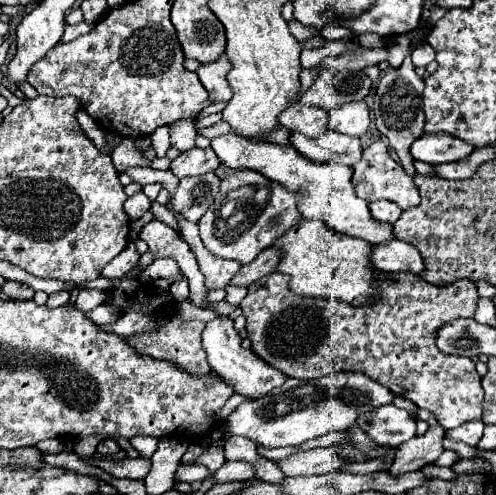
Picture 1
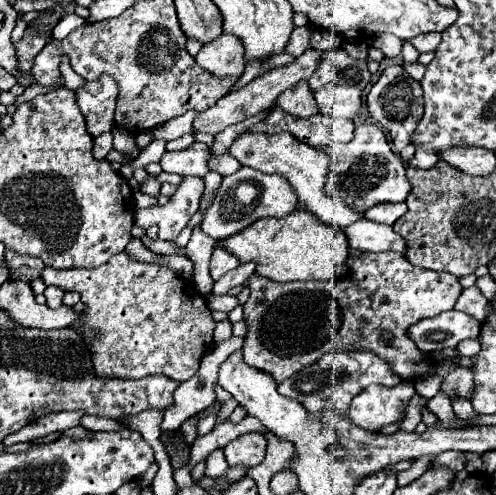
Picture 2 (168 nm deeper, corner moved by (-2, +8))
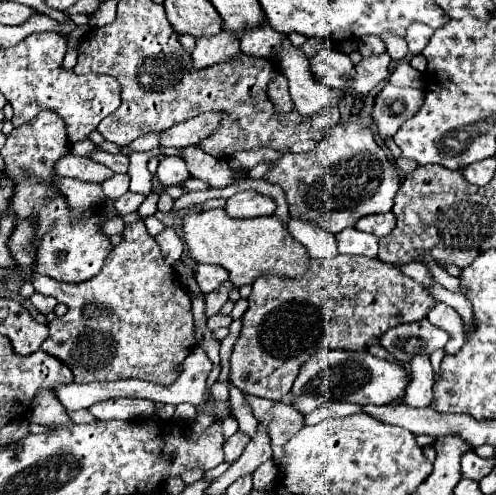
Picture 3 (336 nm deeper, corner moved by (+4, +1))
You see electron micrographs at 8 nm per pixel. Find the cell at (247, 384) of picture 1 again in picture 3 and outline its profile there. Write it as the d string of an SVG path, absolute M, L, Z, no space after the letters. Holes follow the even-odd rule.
M244 395L246 403L252 407L254 417L266 427L266 433L272 443L272 461L286 471L284 463L284 443L304 427L304 417L296 413L290 405L282 401L270 401L256 395Z

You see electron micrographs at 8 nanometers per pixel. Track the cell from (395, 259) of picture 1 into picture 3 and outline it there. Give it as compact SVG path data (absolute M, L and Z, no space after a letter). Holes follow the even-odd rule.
M356 227L340 231L336 235L336 243L338 243L338 253L366 255L366 257L376 257L378 255L378 239L376 239L376 235L358 231Z

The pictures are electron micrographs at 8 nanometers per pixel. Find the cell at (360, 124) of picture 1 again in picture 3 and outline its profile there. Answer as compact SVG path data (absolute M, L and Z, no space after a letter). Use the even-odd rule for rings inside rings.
M284 43L284 49L278 53L276 63L278 63L280 73L284 73L288 77L290 95L294 99L296 111L304 117L312 117L328 105L338 105L342 101L344 93L322 87L310 75L310 67L308 67L306 59L308 57L302 53L302 49L292 47L290 43Z

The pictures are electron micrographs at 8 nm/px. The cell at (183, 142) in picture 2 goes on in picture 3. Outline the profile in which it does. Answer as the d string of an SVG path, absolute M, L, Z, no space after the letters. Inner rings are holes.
M188 145L180 149L184 163L192 177L206 181L210 187L222 189L234 185L242 179L248 179L248 173L236 173L224 159L214 159L212 155L204 153L198 145Z

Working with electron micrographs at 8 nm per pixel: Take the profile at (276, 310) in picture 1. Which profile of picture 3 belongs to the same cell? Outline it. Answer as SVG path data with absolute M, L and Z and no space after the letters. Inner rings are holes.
M336 255L332 259L312 259L310 271L302 279L262 275L252 283L248 309L242 323L244 327L230 357L230 381L242 393L280 401L288 395L302 363L306 363L314 353L322 349L364 353L368 351L370 339L380 341L388 329L400 323L424 319L434 305L436 299L428 293L426 287L404 275L396 265L384 263L376 257L370 259L362 255Z

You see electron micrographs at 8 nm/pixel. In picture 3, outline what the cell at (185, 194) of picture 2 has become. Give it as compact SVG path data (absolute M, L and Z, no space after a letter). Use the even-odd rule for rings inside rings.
M164 227L158 235L156 235L156 243L160 245L162 249L162 255L166 259L166 263L174 265L180 257L182 257L182 251L184 251L184 243L182 239L176 235L174 227Z

